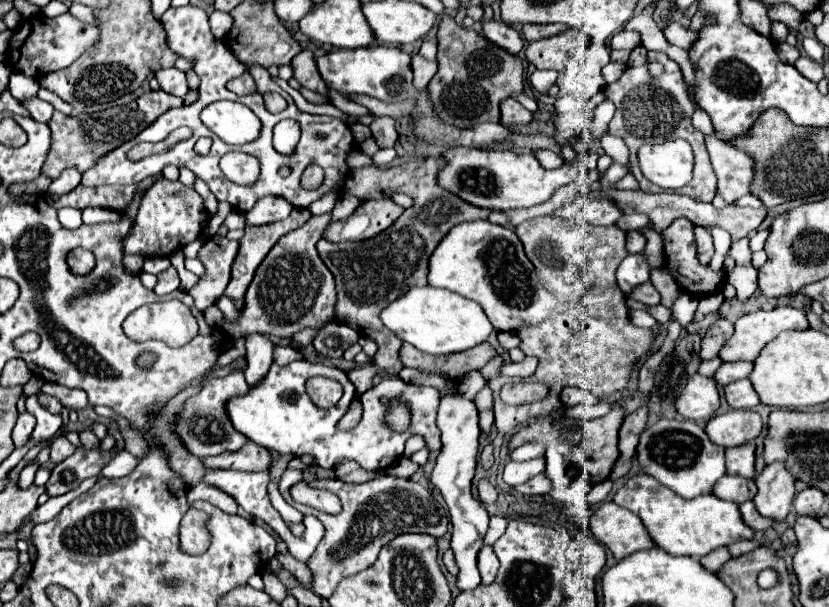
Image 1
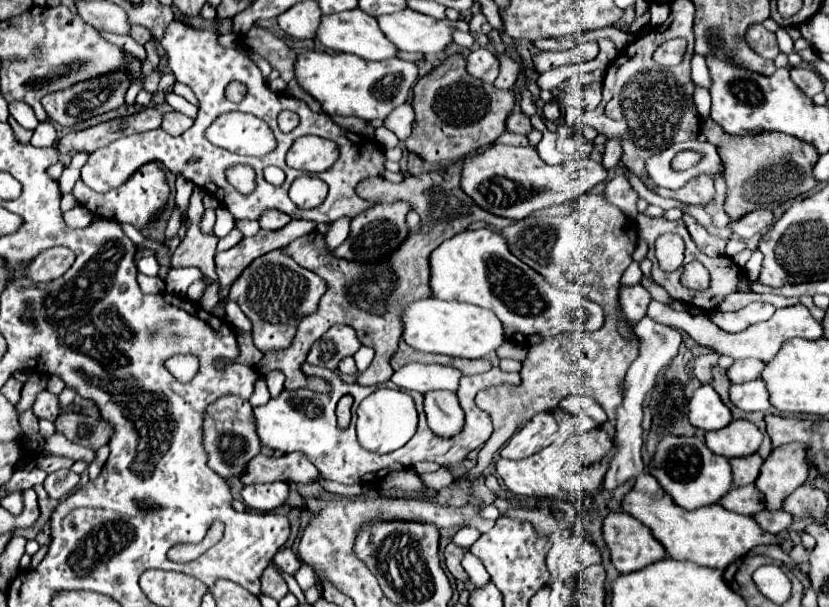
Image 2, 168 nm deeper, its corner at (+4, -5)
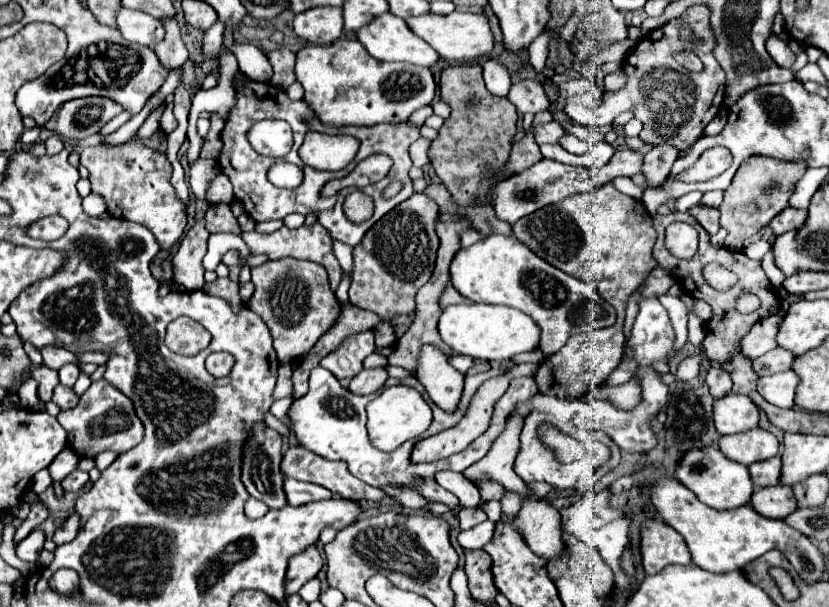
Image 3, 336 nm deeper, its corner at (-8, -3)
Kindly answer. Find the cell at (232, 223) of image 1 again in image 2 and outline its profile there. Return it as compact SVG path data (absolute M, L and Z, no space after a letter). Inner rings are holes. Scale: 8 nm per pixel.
M237 219L235 227L243 233L243 235L255 235L259 231L259 223L257 221L247 221L247 219Z

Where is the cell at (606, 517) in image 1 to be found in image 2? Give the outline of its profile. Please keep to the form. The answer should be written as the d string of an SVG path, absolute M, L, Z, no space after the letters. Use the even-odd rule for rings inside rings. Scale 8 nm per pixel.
M615 511L605 517L603 539L611 551L611 563L619 573L643 569L667 555L651 531L625 511Z

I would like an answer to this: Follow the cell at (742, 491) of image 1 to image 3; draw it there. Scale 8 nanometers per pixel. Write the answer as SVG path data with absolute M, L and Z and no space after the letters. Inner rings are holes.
M775 485L775 487L763 487L755 489L751 497L751 507L761 513L763 517L773 519L785 519L793 511L797 511L797 499L787 485Z

